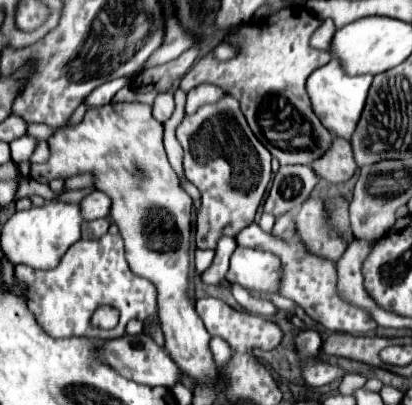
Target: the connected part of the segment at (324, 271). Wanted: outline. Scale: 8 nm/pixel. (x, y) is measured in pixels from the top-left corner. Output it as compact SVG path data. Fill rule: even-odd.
M253 222L245 230L241 230L235 236L235 240L239 246L271 250L273 254L277 254L283 264L283 280L285 280L285 282L281 282L281 296L297 302L315 322L323 324L327 330L347 332L347 334L367 334L367 332L377 330L377 322L373 322L373 316L369 312L365 312L365 308L349 304L339 294L339 290L337 290L337 262L313 254L299 240L281 240L281 238L273 236L271 232L263 232L257 222Z

